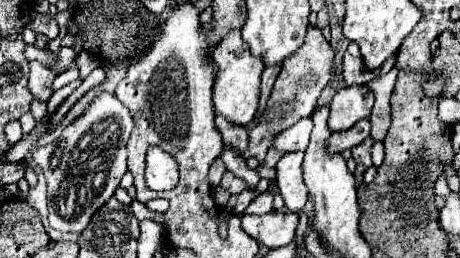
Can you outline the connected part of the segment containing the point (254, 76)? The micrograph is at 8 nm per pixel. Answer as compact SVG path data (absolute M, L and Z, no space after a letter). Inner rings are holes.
M233 31L229 37L225 37L223 43L215 47L213 59L219 67L219 75L213 87L215 113L223 115L231 123L247 125L255 117L259 107L259 85L261 85L261 73L265 69L263 59L251 55L249 45L243 41L241 31Z

